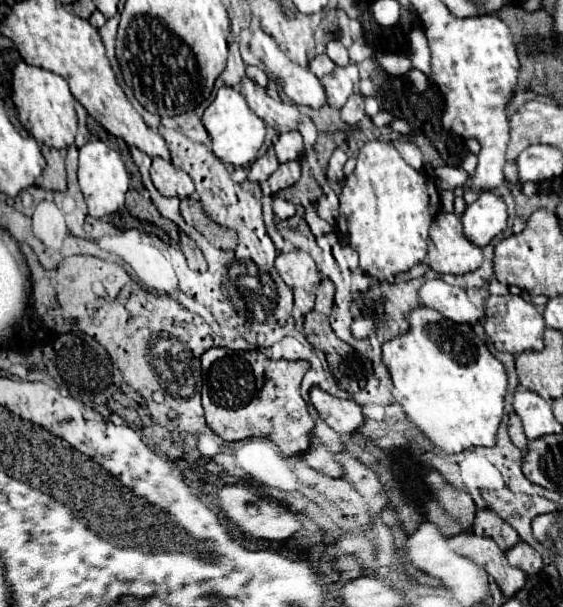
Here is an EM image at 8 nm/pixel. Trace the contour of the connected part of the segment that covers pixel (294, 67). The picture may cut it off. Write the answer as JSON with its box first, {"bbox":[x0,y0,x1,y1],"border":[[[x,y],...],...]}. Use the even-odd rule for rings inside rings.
{"bbox":[240,30,328,108],"border":[[[242,30],[240,32],[240,54],[244,58],[246,64],[254,64],[254,66],[260,66],[270,78],[278,80],[282,84],[282,90],[284,94],[298,106],[308,106],[308,108],[322,108],[328,104],[328,98],[326,98],[326,92],[324,92],[324,86],[322,82],[308,70],[308,68],[302,68],[298,64],[294,64],[284,52],[280,52],[280,48],[276,48],[276,42],[262,30]]]}

